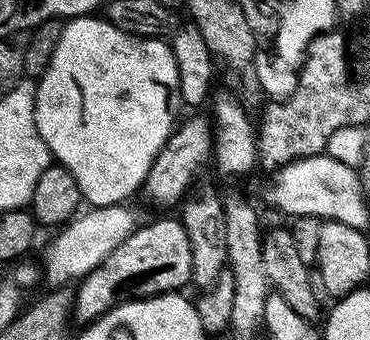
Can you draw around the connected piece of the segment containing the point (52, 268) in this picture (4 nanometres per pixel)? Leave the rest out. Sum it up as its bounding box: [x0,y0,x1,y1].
[45,203,139,289]

